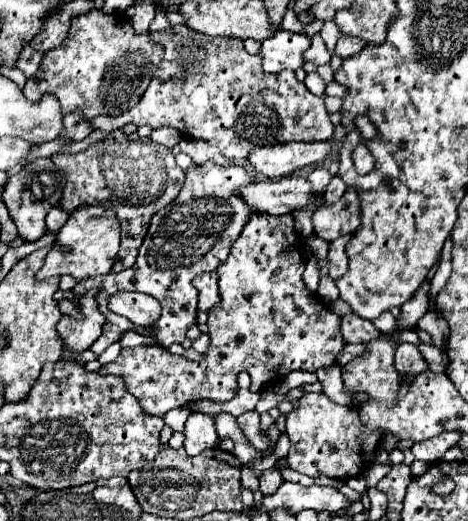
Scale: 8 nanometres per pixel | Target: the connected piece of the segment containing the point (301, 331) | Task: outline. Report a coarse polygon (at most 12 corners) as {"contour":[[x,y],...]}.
{"contour":[[256,215],[218,267],[211,344],[150,343],[102,373],[144,413],[334,365],[340,317],[304,287],[292,215]]}

